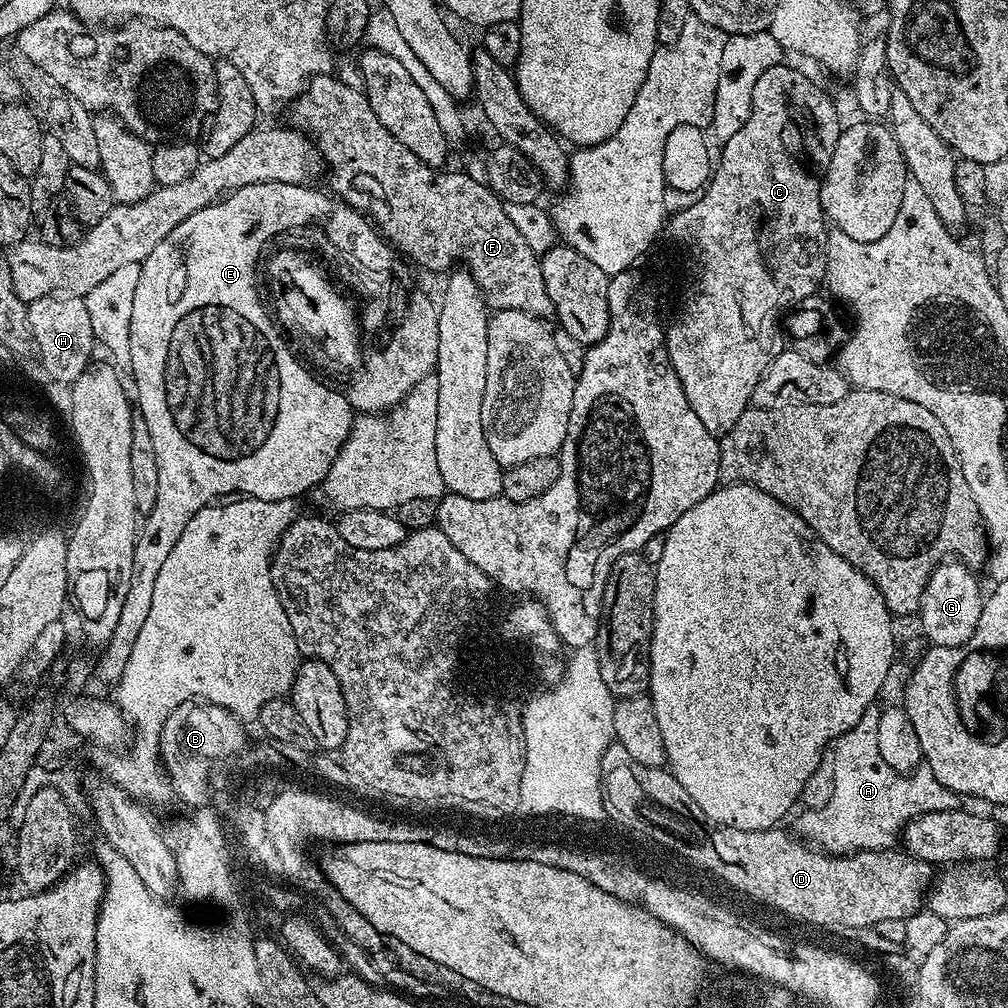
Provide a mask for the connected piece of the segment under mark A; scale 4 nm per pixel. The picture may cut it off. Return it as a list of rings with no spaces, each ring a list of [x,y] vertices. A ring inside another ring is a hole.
[[[871,711],[864,712],[859,722],[846,734],[836,737],[830,755],[834,758],[834,794],[830,794],[830,802],[826,802],[826,806],[801,811],[800,821],[795,828],[799,839],[817,849],[833,854],[877,852],[893,847],[901,839],[905,826],[914,818],[957,807],[956,793],[942,786],[942,782],[934,778],[927,766],[915,768],[907,774],[895,772],[886,766],[882,754],[878,754],[878,715]]]

